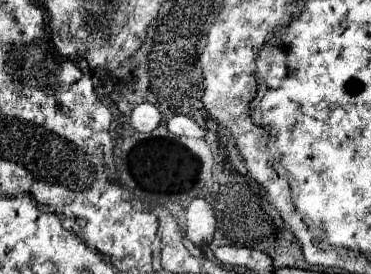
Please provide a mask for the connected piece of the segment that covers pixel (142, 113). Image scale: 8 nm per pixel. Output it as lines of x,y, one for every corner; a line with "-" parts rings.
142,103
142,105
134,107
130,123
136,131
154,131
162,123
162,119
164,119
164,115
162,115
162,111
158,111
156,105

